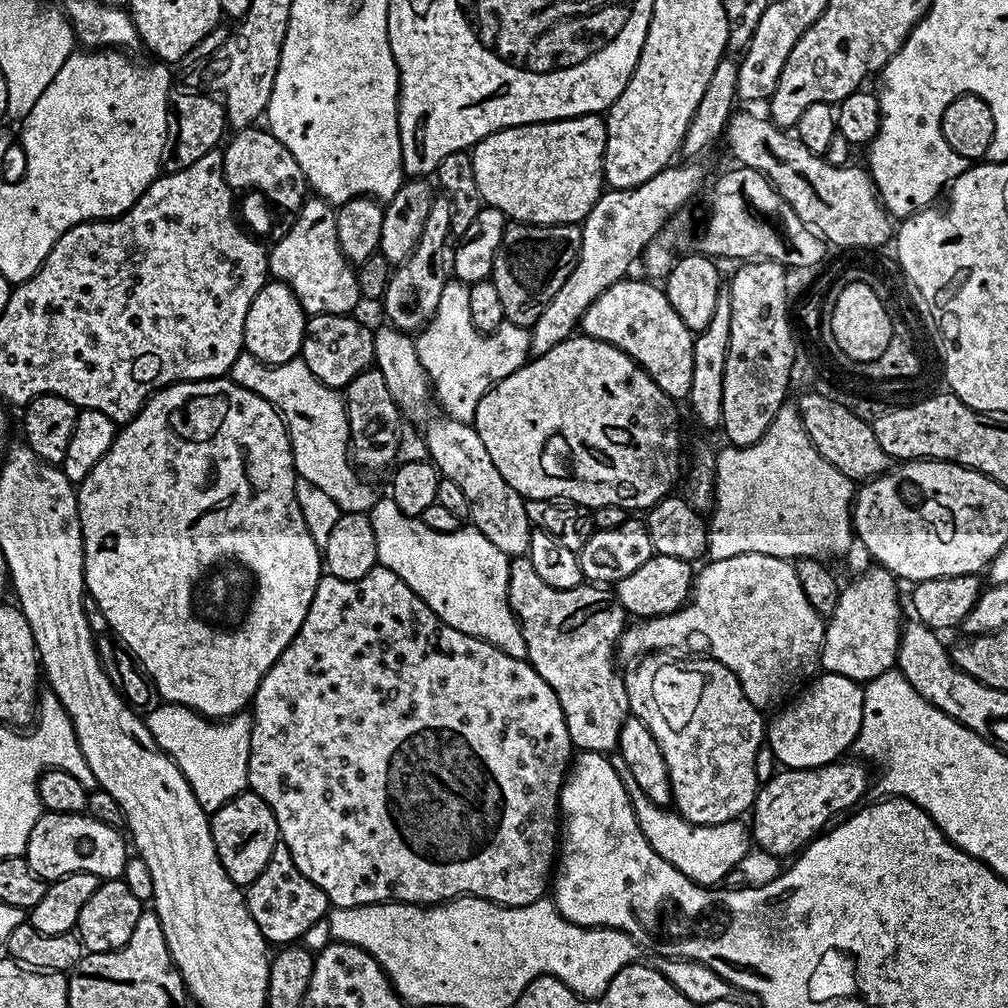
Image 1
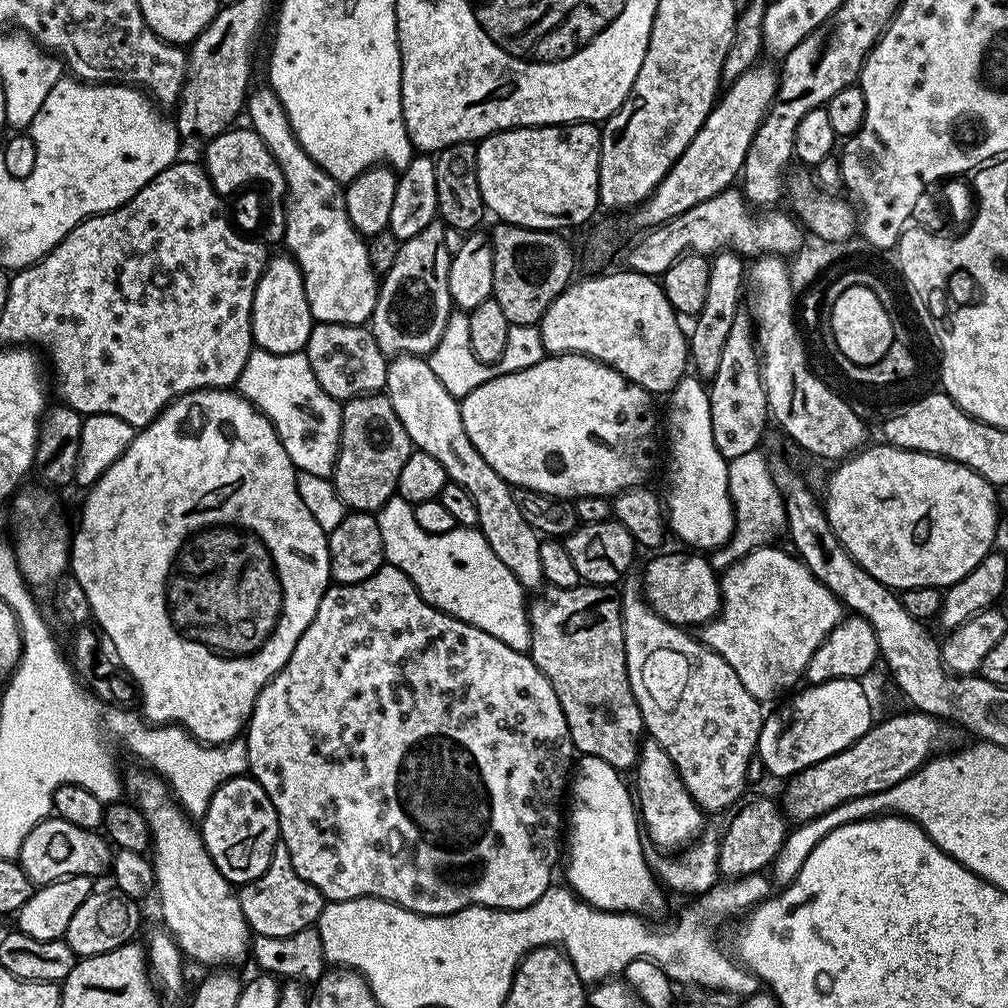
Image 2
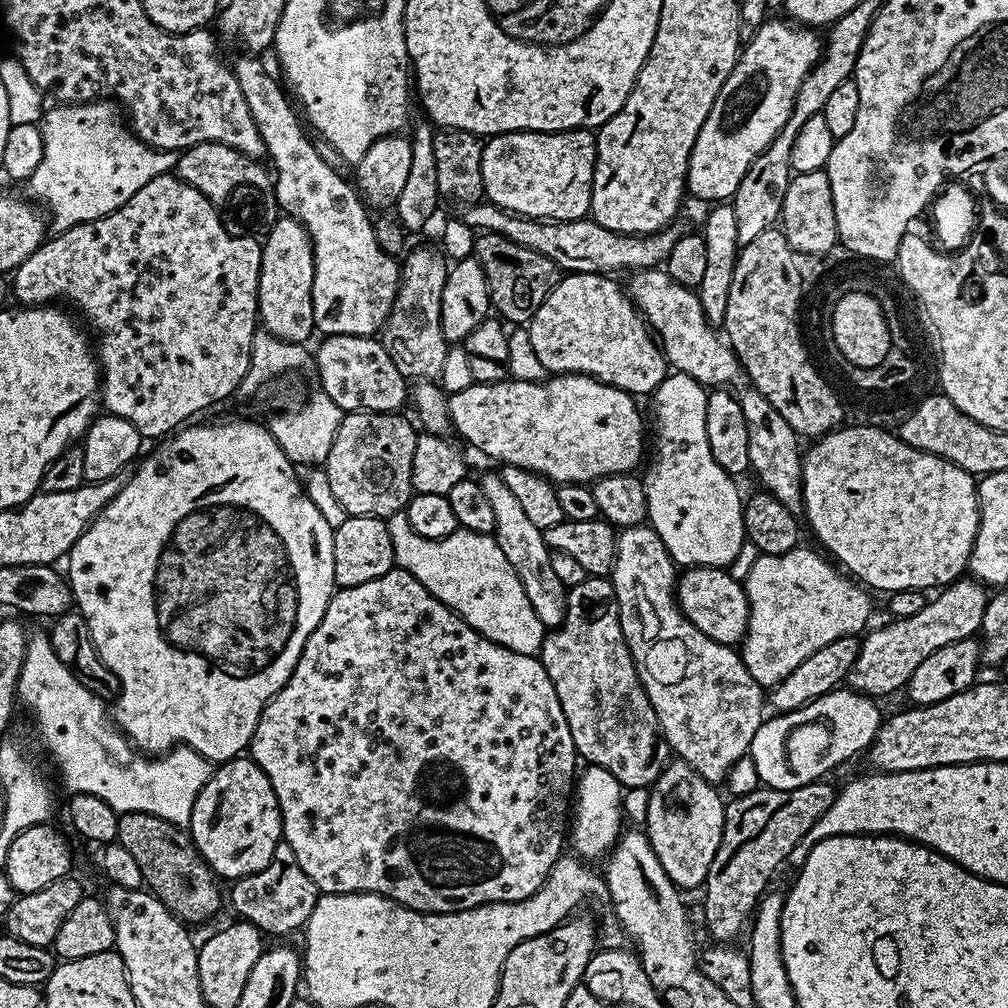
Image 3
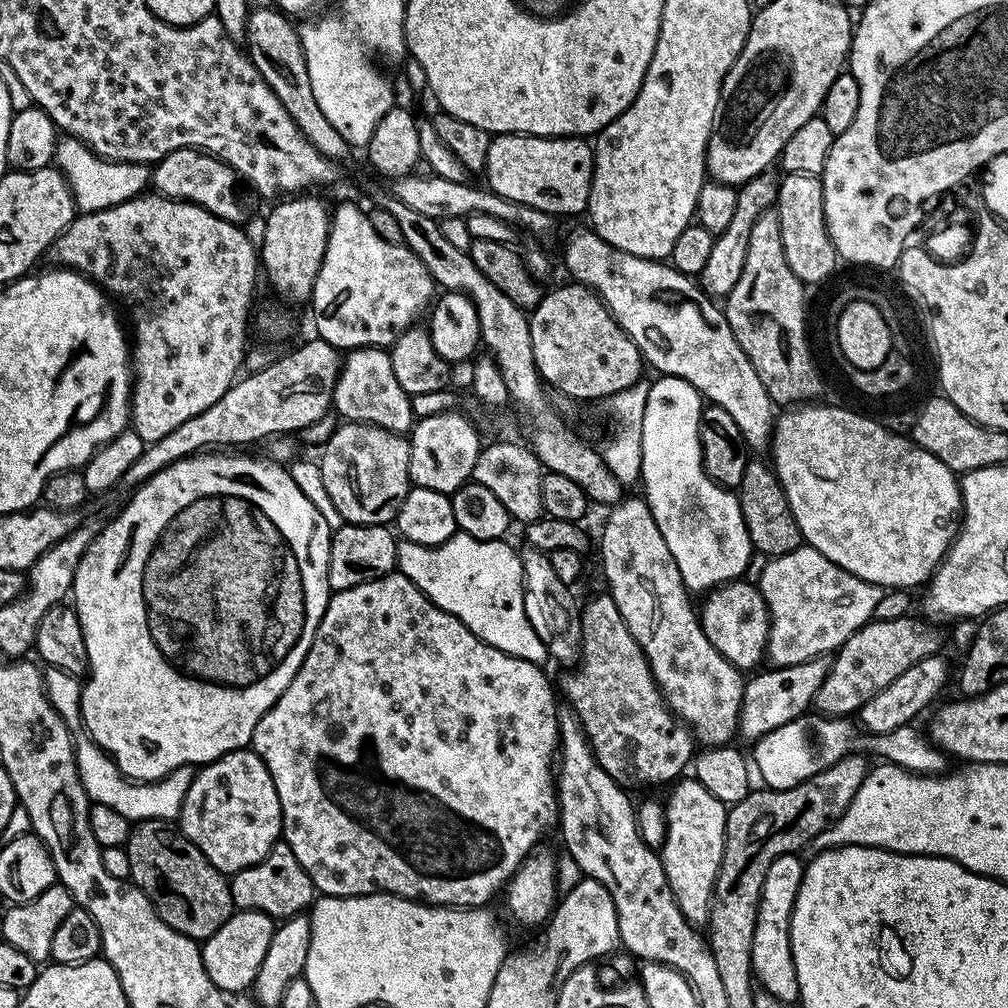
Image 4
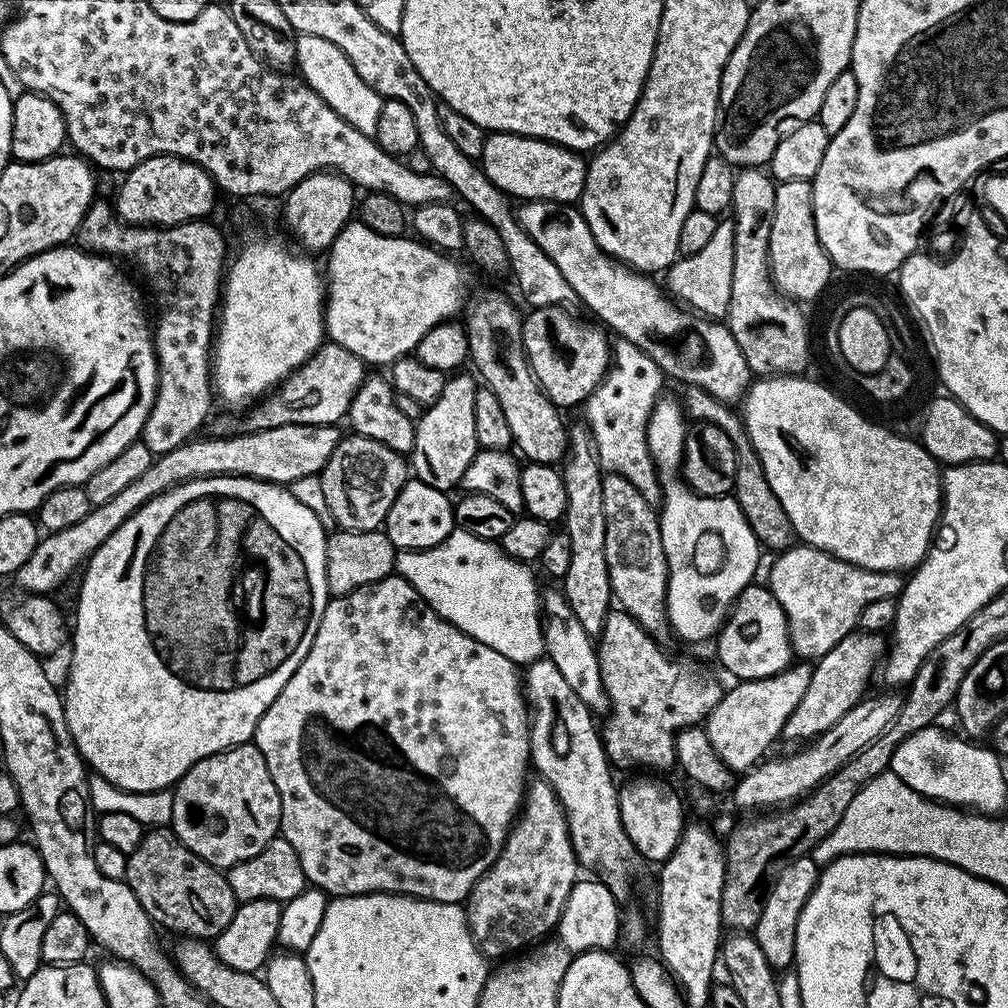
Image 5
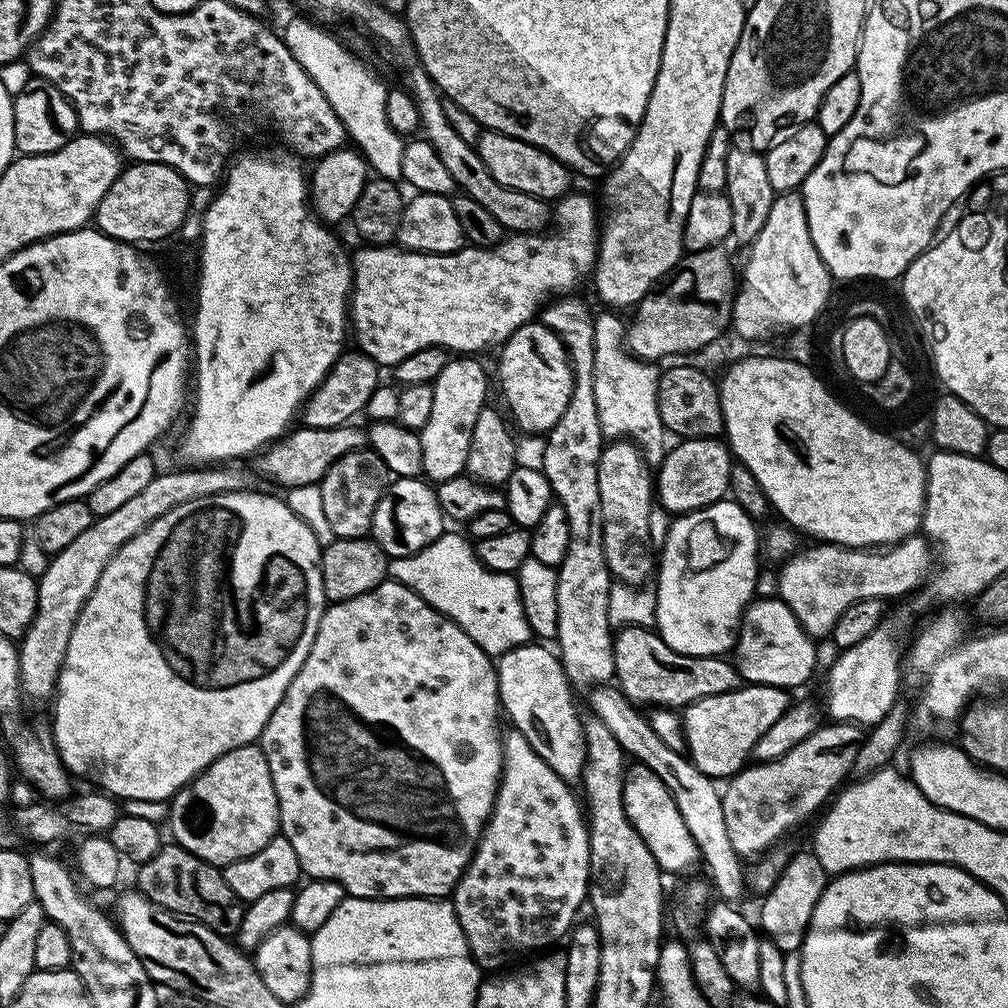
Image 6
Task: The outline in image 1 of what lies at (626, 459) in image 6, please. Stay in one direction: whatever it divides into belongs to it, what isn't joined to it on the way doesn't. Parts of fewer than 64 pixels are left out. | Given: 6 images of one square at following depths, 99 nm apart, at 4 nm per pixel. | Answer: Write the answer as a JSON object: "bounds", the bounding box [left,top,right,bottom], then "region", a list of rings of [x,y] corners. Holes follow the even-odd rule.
{"bounds":[624,654,766,824],"region":[[[649,654],[640,657],[639,660],[631,665],[632,673],[627,673],[624,676],[624,685],[626,686],[631,715],[637,716],[650,730],[650,734],[654,734],[654,738],[662,750],[662,758],[666,758],[666,770],[668,771],[670,786],[672,787],[672,804],[683,820],[689,820],[692,824],[721,824],[722,822],[730,822],[743,817],[751,809],[752,801],[755,800],[758,791],[754,762],[756,761],[758,750],[766,740],[766,720],[764,722],[763,718],[760,717],[763,716],[761,709],[755,708],[750,702],[750,698],[746,698],[738,678],[726,666],[722,666],[716,660],[707,658],[675,660],[672,656],[675,655]]]}

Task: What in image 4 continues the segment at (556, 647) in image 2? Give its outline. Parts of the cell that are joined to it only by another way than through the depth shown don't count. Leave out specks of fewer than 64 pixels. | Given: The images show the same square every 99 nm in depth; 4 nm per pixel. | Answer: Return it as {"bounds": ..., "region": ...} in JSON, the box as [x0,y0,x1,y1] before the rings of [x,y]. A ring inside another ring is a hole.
{"bounds":[564,594,694,790],"region":[[[601,594],[583,601],[580,618],[581,644],[578,663],[575,665],[577,668],[564,676],[564,696],[573,708],[569,709],[584,729],[597,762],[625,790],[644,788],[647,784],[671,785],[685,775],[684,767],[687,769],[694,760],[694,737],[688,725],[668,711],[660,687],[652,676],[646,654],[638,642],[634,642],[634,634],[630,634],[626,622],[622,622],[622,614],[618,614],[618,606],[612,596]]]}

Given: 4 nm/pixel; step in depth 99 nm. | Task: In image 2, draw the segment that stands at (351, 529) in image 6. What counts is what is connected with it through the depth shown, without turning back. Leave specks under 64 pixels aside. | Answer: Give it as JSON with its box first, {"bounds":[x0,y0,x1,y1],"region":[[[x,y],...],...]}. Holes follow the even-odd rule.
{"bounds":[330,395,413,514],"region":[[[388,395],[356,396],[343,401],[340,409],[340,449],[330,479],[345,509],[373,514],[379,512],[390,497],[397,495],[398,474],[402,474],[402,466],[406,466],[406,458],[410,458],[413,451],[410,434],[406,434],[406,426],[398,422],[398,414],[394,414],[394,406],[390,406]]]}

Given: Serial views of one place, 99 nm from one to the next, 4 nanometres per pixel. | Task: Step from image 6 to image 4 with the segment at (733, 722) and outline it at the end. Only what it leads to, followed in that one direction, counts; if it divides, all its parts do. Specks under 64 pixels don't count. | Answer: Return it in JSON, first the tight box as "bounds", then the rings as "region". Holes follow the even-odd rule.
{"bounds":[739,655,831,742],"region":[[[823,655],[789,668],[772,666],[769,672],[757,671],[757,676],[753,680],[749,679],[744,686],[744,697],[740,703],[739,735],[744,735],[749,742],[755,742],[792,719],[805,715],[812,708],[812,699],[818,694],[818,686],[822,686],[831,665],[831,659]]]}

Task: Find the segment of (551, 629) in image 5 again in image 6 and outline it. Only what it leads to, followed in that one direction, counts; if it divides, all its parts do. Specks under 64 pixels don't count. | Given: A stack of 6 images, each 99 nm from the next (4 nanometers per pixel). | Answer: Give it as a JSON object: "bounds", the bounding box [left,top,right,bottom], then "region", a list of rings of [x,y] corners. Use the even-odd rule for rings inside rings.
{"bounds":[588,684,746,905],"region":[[[612,684],[595,685],[588,695],[590,695],[588,702],[591,715],[598,717],[609,727],[610,734],[613,734],[618,744],[622,746],[625,755],[653,770],[668,788],[678,806],[678,811],[682,814],[684,824],[688,826],[688,831],[699,846],[703,865],[708,866],[710,872],[708,878],[717,897],[727,901],[728,904],[741,905],[743,896],[746,896],[746,874],[744,865],[742,866],[744,862],[730,843],[722,811],[722,794],[719,787],[716,788],[717,783],[713,777],[702,774],[693,766],[687,755],[674,751],[664,744],[652,730],[647,717],[625,698],[619,687]]]}

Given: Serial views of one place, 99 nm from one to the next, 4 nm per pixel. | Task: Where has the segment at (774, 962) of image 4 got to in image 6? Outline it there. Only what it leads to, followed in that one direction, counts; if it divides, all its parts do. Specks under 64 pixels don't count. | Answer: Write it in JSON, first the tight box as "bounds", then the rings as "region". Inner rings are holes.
{"bounds":[759,850,830,954],"region":[[[805,850],[789,855],[788,865],[782,870],[778,882],[763,897],[764,905],[760,908],[759,927],[766,940],[773,943],[784,954],[800,952],[810,926],[810,918],[814,914],[814,906],[818,906],[818,898],[827,886],[830,874],[818,862],[815,852]]]}

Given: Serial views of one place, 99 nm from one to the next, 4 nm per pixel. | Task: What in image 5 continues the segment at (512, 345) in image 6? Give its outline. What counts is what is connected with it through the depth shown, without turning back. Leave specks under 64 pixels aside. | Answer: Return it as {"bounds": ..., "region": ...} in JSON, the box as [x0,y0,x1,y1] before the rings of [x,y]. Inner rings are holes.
{"bounds":[523,308,612,410],"region":[[[533,308],[523,317],[524,349],[532,373],[561,410],[572,408],[575,404],[576,407],[583,405],[588,395],[604,381],[612,363],[612,344],[604,337],[605,329],[579,324],[572,314],[566,308]]]}

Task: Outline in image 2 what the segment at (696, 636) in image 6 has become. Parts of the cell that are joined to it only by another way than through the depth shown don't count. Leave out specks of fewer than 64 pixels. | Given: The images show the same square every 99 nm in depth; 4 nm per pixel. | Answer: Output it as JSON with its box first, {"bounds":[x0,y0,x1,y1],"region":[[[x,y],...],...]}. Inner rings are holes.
{"bounds":[666,374,736,550],"region":[[[695,374],[684,375],[679,382],[673,386],[672,391],[667,393],[668,400],[668,496],[666,495],[666,524],[672,532],[681,540],[681,545],[687,546],[692,550],[715,550],[723,548],[727,544],[732,532],[736,528],[736,519],[732,513],[732,499],[728,489],[728,461],[718,454],[718,446],[714,446],[714,430],[710,430],[710,398],[705,381]]]}

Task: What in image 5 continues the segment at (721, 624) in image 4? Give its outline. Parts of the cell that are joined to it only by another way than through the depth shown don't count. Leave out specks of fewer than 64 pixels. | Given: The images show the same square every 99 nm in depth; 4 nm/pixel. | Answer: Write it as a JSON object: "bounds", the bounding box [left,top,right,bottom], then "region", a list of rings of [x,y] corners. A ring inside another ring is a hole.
{"bounds":[715,583,794,681],"region":[[[755,583],[747,584],[740,597],[732,603],[728,618],[715,637],[715,644],[721,666],[736,676],[732,678],[737,681],[770,678],[785,672],[794,660],[788,619],[782,606],[778,606],[778,598],[774,598],[767,586]]]}

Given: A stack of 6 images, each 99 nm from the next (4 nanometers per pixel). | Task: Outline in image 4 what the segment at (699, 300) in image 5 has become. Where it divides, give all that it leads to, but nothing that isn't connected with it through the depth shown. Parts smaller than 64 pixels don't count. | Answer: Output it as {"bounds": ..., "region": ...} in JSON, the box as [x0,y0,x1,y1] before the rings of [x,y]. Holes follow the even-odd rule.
{"bounds":[698,174,780,298],"region":[[[772,174],[750,178],[738,188],[738,206],[734,210],[730,226],[726,226],[723,234],[716,237],[714,250],[710,250],[710,259],[700,271],[698,283],[709,296],[713,298],[727,298],[730,290],[742,275],[742,266],[746,266],[746,246],[750,244],[750,230],[754,230],[754,222],[762,213],[769,211],[775,205],[776,195],[780,189],[777,177]]]}

